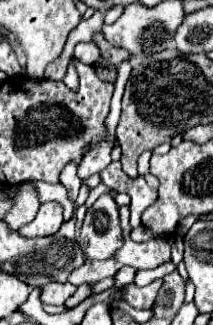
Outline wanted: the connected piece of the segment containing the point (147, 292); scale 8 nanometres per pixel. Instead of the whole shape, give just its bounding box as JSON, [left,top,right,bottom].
[123,279,163,309]

